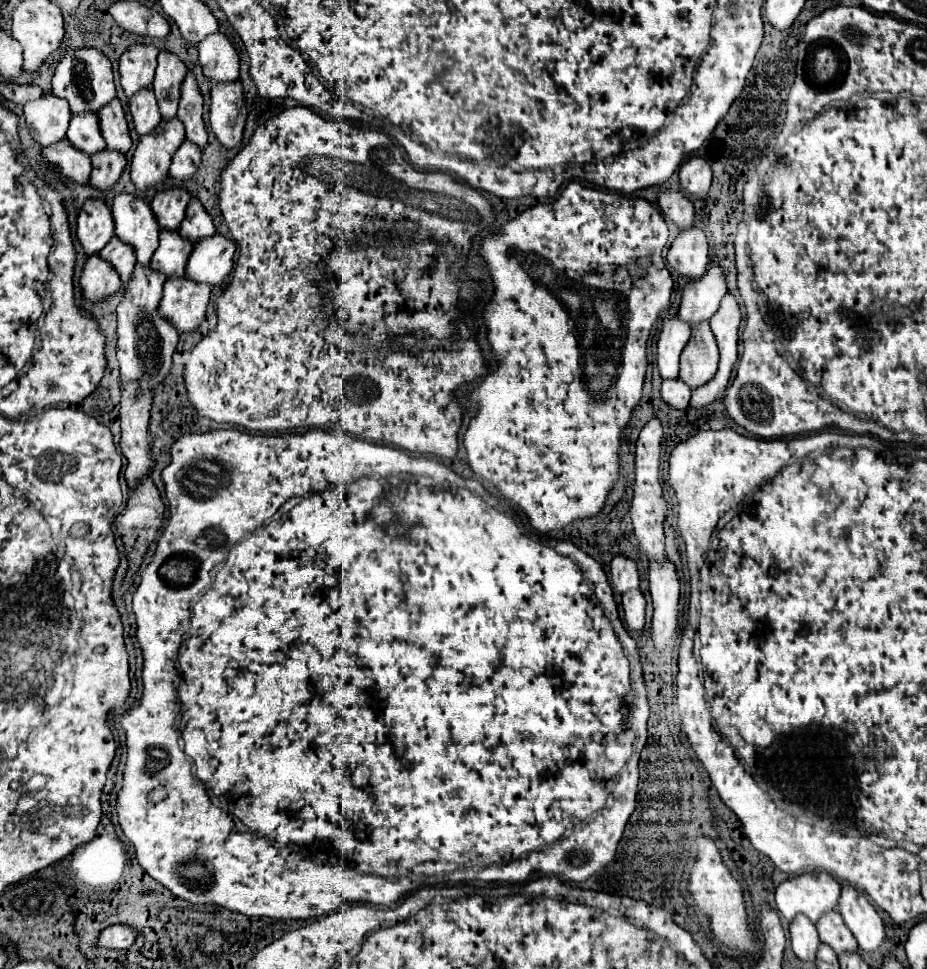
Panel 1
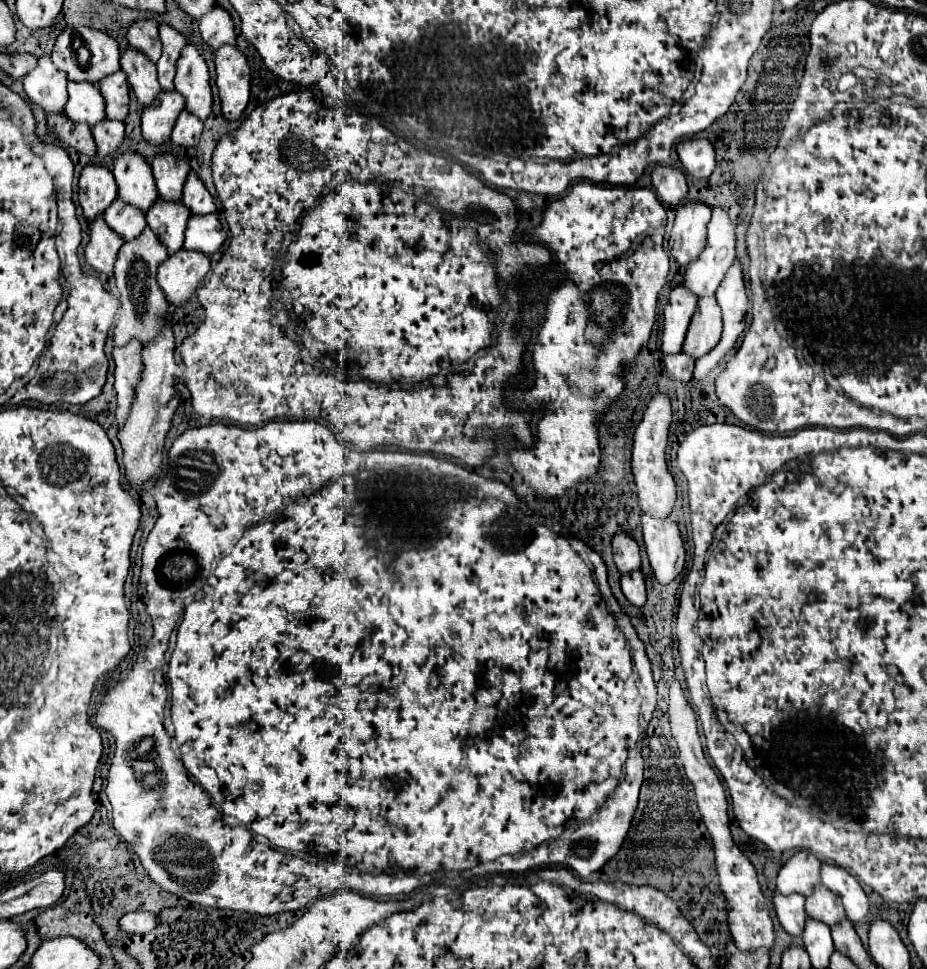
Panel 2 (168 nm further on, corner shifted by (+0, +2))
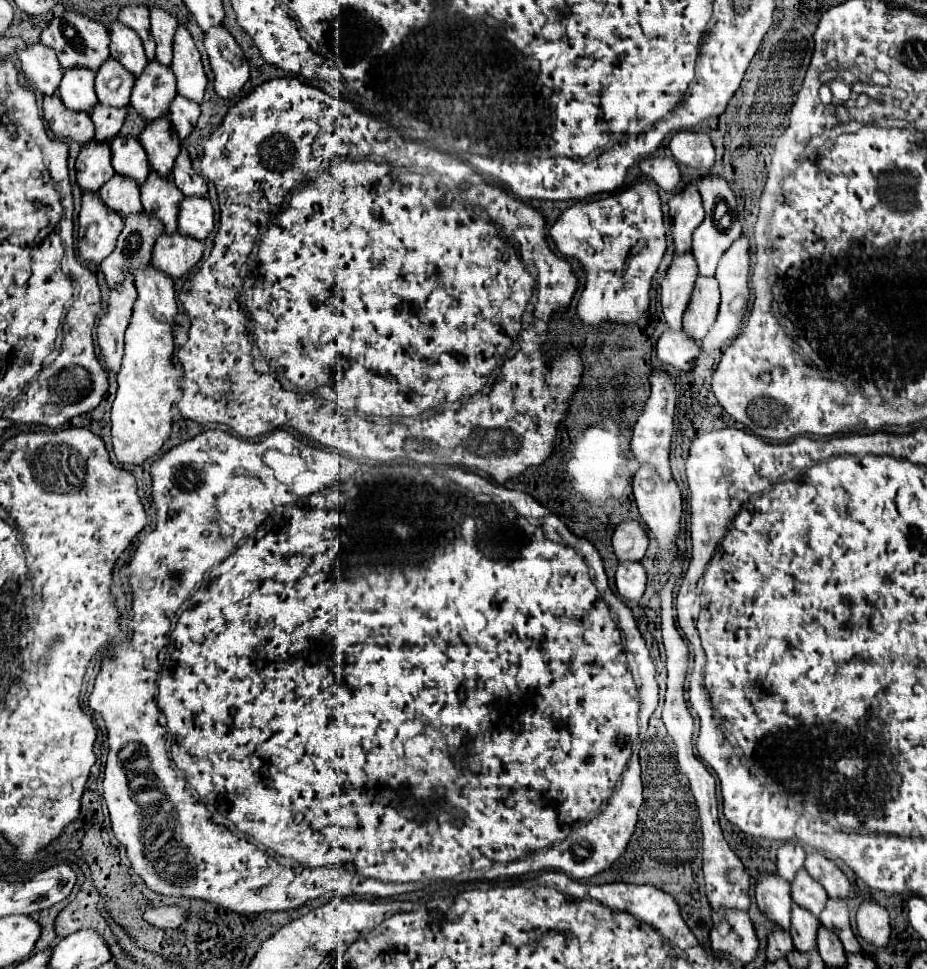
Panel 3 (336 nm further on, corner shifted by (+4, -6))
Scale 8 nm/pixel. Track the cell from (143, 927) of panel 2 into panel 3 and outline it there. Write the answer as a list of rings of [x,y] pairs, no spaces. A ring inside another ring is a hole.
[[[162,906],[162,908],[152,908],[144,914],[144,920],[154,926],[154,928],[162,928],[162,930],[174,930],[178,928],[184,920],[186,920],[188,912],[178,908],[178,906]]]

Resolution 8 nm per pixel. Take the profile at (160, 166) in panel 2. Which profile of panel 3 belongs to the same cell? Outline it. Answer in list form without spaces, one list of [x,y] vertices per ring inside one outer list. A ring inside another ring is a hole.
[[[158,118],[150,122],[140,134],[140,144],[148,154],[150,168],[162,178],[168,178],[180,154],[180,140],[176,138],[176,132],[170,126],[168,118]]]

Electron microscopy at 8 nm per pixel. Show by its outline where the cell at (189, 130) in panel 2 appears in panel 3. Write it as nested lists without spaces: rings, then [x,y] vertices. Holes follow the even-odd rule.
[[[176,96],[168,118],[170,118],[172,128],[176,130],[178,138],[186,140],[200,118],[200,106],[196,102],[188,102],[188,98],[184,98],[184,96]]]

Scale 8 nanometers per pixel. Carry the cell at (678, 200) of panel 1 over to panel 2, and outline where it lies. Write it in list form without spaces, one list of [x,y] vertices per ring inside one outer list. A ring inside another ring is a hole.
[[[662,164],[654,166],[652,186],[666,206],[678,206],[688,194],[684,172],[672,166],[662,166]]]

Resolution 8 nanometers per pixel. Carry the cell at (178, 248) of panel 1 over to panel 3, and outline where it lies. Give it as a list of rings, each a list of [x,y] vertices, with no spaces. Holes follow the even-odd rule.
[[[148,174],[148,180],[144,182],[144,188],[140,190],[142,206],[146,214],[152,214],[158,218],[166,234],[178,232],[178,212],[180,202],[184,200],[184,194],[174,186],[170,178],[160,178],[158,174]]]

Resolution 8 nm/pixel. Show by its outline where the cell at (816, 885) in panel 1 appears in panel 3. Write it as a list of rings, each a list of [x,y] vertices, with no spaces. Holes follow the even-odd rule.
[[[784,844],[778,850],[778,876],[784,878],[786,882],[792,882],[800,868],[804,868],[804,858],[806,852],[798,844]]]

